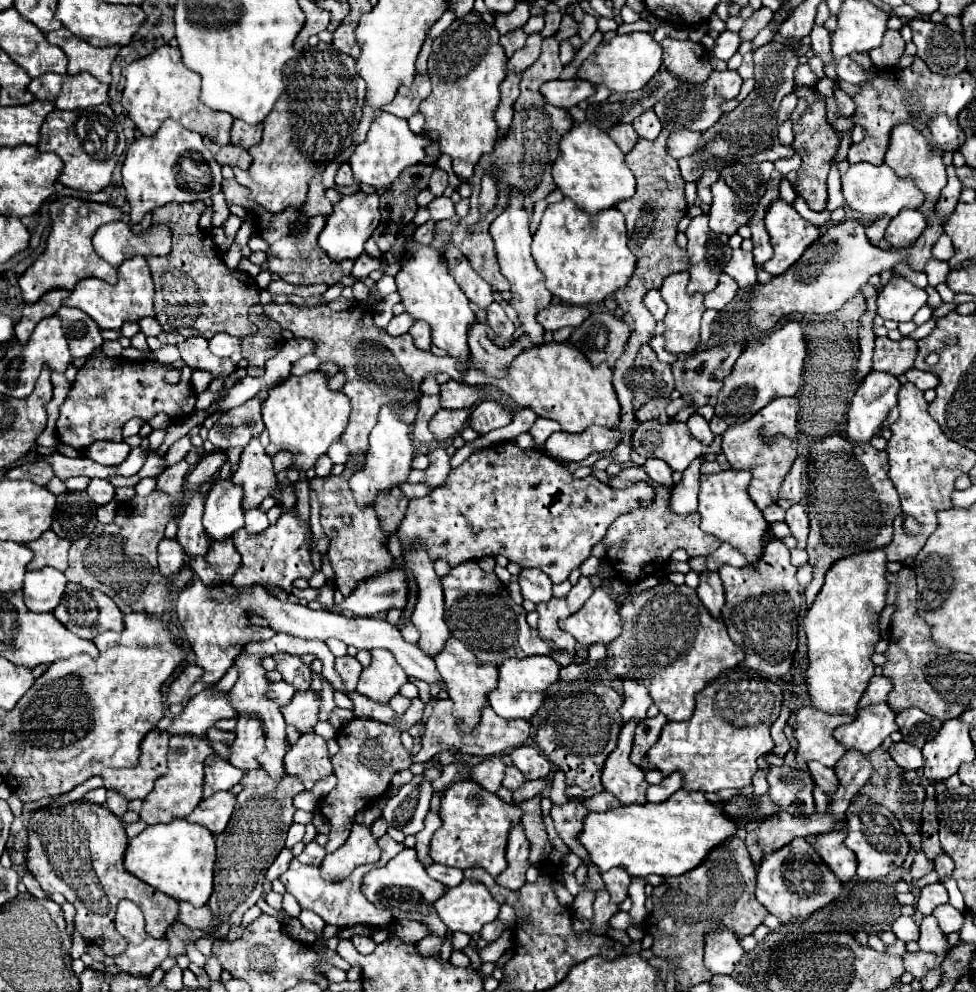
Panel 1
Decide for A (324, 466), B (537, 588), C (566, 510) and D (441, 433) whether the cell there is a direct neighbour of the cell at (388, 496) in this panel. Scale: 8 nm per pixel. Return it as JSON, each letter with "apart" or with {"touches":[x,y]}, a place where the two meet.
{"A":"apart","B":"apart","C":{"touches":[404,515]},"D":"apart"}

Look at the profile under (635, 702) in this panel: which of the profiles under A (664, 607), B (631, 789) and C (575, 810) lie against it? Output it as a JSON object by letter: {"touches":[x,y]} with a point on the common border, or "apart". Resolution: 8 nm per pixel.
{"A":{"touches":[643,682]},"B":{"touches":[631,719]},"C":"apart"}

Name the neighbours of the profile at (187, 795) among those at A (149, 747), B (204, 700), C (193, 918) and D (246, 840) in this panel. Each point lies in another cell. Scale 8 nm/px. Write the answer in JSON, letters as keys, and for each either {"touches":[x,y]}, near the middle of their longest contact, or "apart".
{"A":{"touches":[167,768]},"B":{"touches":[188,734]},"C":"apart","D":"apart"}

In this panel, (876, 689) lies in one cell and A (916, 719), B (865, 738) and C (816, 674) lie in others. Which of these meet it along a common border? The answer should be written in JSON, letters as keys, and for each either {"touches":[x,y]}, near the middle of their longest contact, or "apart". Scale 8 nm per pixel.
{"A":"apart","B":{"touches":[872,704]},"C":{"touches":[863,691]}}

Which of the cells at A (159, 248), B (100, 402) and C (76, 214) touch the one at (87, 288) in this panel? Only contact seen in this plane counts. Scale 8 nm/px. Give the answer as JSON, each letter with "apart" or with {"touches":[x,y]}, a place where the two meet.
{"A":{"touches":[131,257]},"B":"apart","C":{"touches":[99,278]}}

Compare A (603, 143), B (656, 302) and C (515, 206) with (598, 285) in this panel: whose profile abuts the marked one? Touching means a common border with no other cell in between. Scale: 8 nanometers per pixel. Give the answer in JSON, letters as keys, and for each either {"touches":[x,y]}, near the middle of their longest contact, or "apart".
{"A":{"touches":[584,209]},"B":"apart","C":{"touches":[538,267]}}

